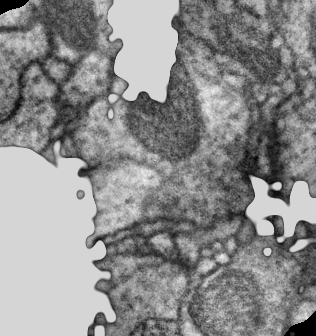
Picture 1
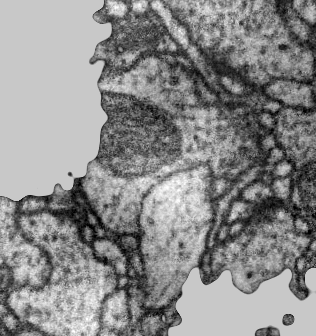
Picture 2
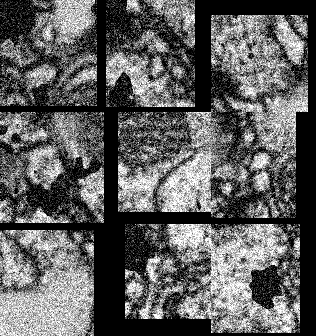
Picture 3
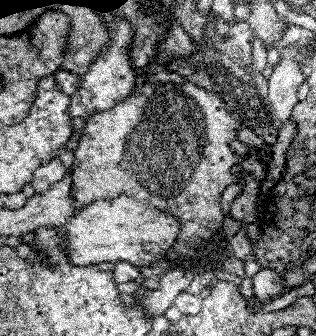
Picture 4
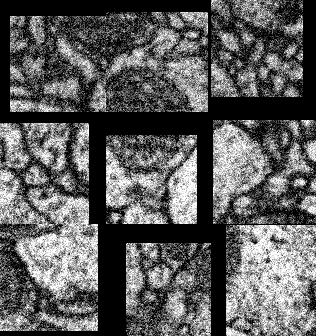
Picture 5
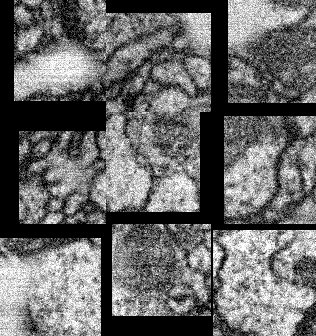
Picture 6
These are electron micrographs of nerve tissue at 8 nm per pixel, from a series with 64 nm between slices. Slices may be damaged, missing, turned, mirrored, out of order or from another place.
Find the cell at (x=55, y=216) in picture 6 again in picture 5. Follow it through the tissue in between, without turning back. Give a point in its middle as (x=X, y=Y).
(x=312, y=203)

